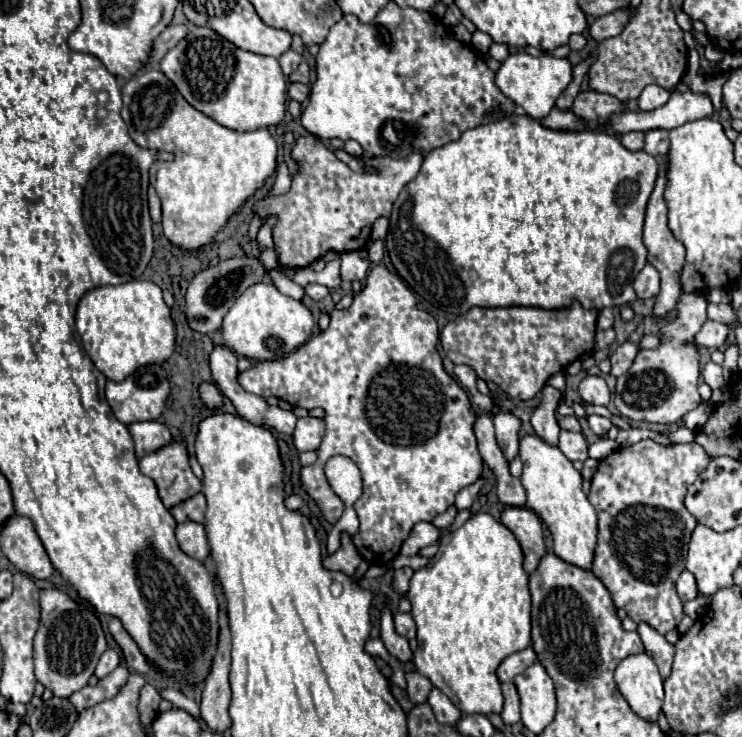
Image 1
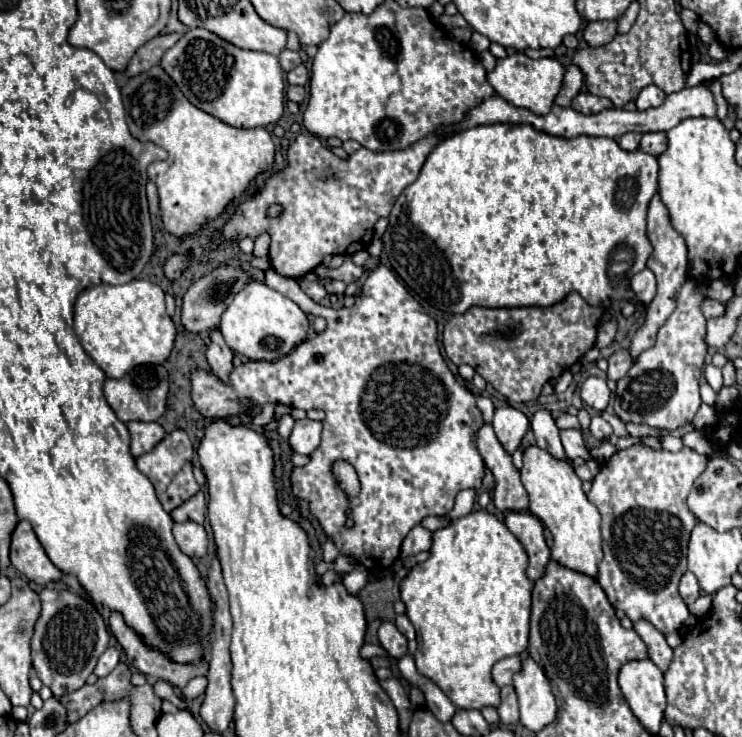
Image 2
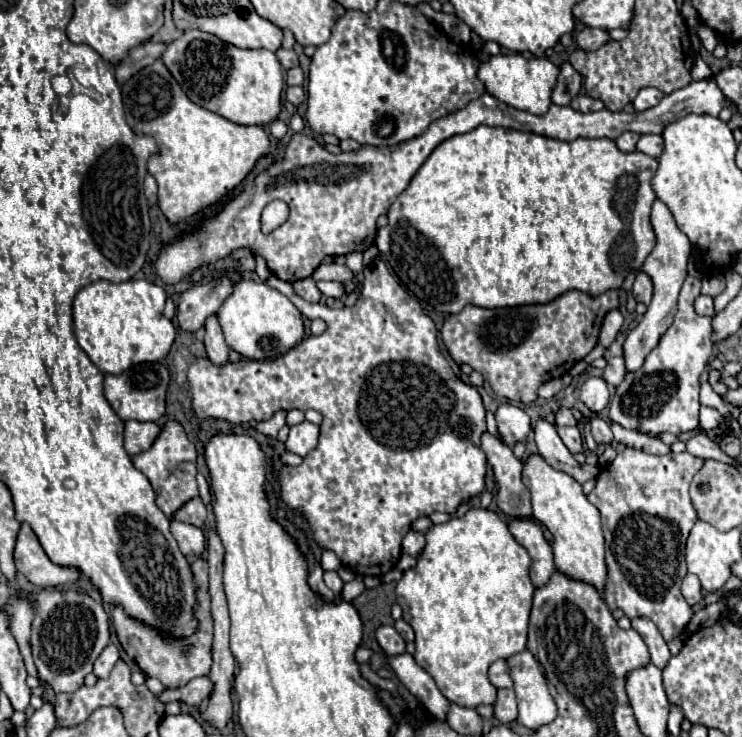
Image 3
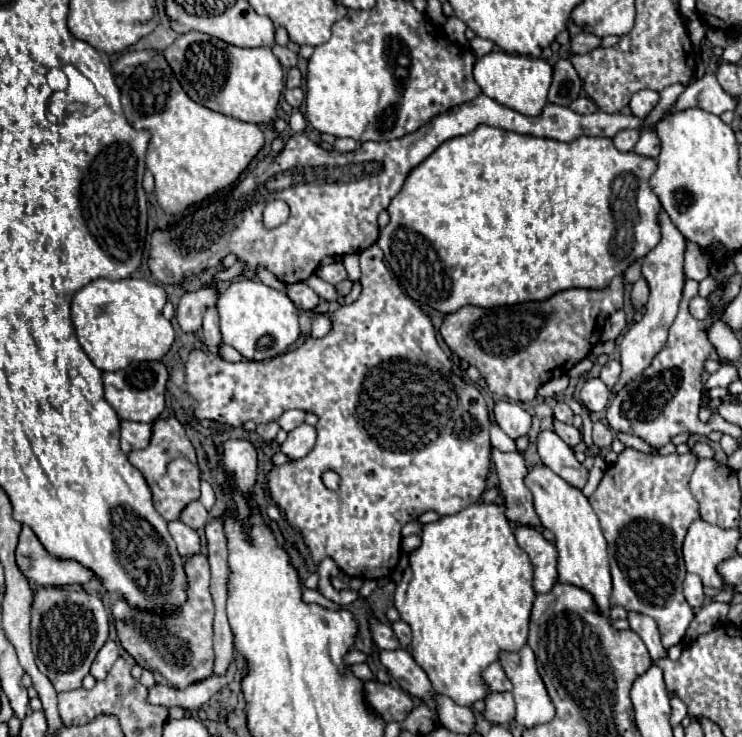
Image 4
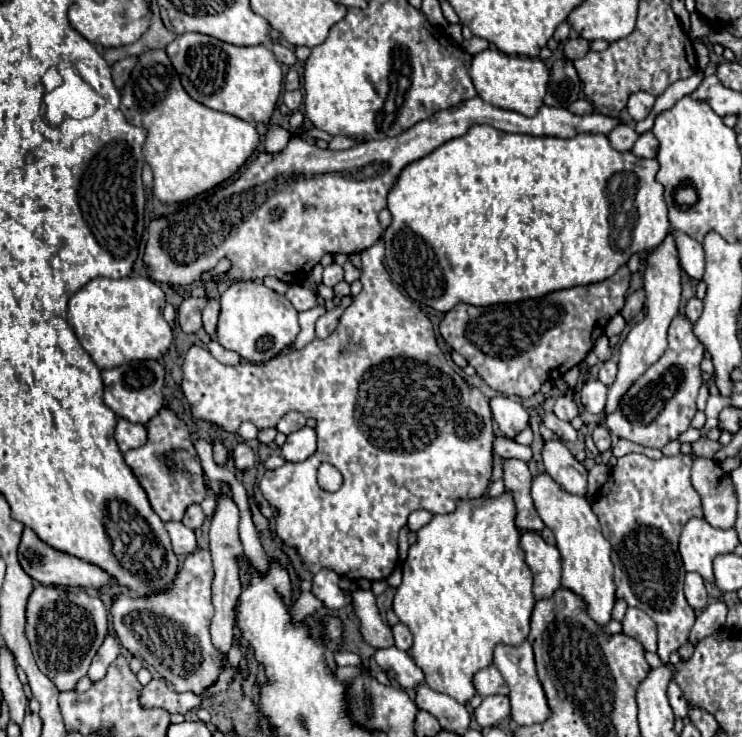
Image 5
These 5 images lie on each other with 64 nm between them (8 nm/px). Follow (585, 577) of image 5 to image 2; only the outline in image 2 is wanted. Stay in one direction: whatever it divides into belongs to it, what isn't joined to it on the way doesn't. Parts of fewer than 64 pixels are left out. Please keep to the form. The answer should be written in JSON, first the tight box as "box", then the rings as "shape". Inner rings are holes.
{"box":[520,446,602,578],"shape":[[[538,446],[524,450],[524,466],[520,470],[522,484],[530,494],[530,512],[552,532],[552,560],[564,568],[598,578],[598,564],[602,560],[602,536],[600,536],[600,512],[588,502],[582,492],[582,480],[574,474],[568,462],[548,456]]]}

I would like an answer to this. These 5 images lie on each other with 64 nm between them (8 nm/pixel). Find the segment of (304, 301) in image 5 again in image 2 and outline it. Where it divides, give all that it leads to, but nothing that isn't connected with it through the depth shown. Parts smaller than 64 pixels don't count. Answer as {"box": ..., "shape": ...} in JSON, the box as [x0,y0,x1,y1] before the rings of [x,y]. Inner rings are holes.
{"box":[298,278,326,302],"shape":[[[302,278],[302,280],[298,280],[298,284],[300,284],[300,288],[302,288],[314,302],[320,302],[320,300],[326,296],[326,290],[324,290],[322,284],[318,284],[318,282],[310,282],[310,280]]]}

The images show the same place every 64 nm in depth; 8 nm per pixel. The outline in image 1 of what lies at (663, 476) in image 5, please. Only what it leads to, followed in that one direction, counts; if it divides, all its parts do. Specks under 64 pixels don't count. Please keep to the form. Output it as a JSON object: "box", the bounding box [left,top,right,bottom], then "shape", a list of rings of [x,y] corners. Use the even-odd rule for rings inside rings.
{"box":[588,440,710,634],"shape":[[[642,440],[638,444],[618,448],[608,458],[600,460],[600,466],[592,478],[588,500],[598,512],[600,528],[592,572],[608,588],[616,608],[624,608],[636,624],[646,622],[660,634],[674,630],[684,618],[682,600],[676,594],[676,580],[684,572],[690,534],[698,524],[696,518],[686,510],[684,496],[698,474],[706,470],[708,462],[710,456],[704,452],[704,448],[700,448],[700,444],[676,444],[666,448],[654,440]]]}

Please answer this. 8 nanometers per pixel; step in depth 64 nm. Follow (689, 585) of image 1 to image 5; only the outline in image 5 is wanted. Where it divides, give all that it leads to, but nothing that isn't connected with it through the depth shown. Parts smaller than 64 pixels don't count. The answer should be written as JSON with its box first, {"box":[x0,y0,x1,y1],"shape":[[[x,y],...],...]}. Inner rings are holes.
{"box":[684,574,708,612],"shape":[[[686,574],[686,582],[684,582],[684,594],[686,594],[686,600],[688,604],[700,612],[706,608],[708,604],[708,592],[704,588],[704,580],[700,574]]]}

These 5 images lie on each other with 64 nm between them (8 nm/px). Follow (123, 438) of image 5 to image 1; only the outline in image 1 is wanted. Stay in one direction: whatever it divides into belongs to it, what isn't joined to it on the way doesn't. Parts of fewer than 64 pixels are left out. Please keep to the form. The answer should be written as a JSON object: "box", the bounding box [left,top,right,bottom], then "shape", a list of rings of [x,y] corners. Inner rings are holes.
{"box":[128,422,172,458],"shape":[[[134,422],[128,426],[128,430],[134,438],[134,448],[138,458],[156,452],[158,448],[162,448],[172,440],[172,434],[160,422]]]}

